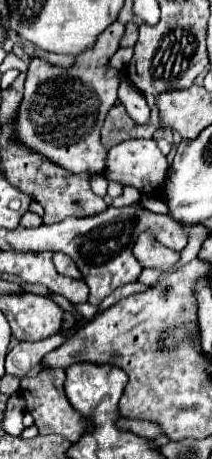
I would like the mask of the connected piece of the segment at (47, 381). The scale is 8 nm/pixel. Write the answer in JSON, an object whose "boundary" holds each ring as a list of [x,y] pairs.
{"boundary":[[[44,369],[38,373],[38,383],[34,385],[32,379],[22,379],[22,397],[26,401],[26,409],[28,413],[34,417],[34,423],[40,431],[40,435],[52,435],[52,433],[58,433],[62,437],[66,437],[68,441],[76,443],[86,431],[88,431],[88,421],[78,415],[78,411],[74,413],[74,407],[70,405],[70,401],[66,399],[66,393],[64,393],[64,369]]]}

